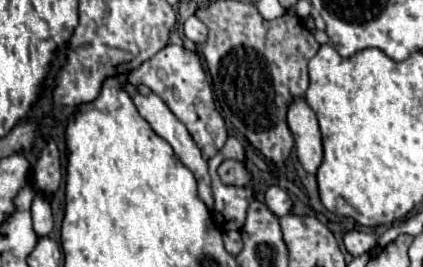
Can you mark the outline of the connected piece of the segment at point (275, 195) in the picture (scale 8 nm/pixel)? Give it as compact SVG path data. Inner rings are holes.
M270 186L266 190L266 206L276 214L276 216L286 216L292 208L292 200L288 198L288 194L278 188L278 186Z

